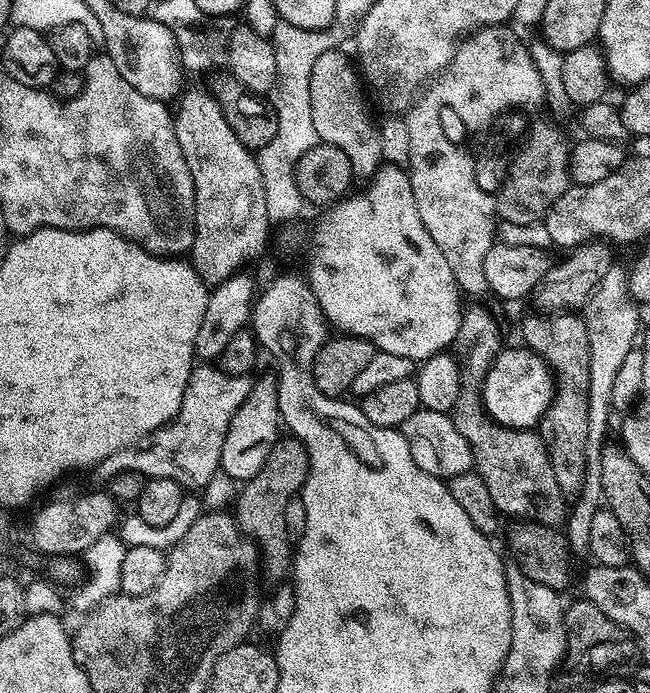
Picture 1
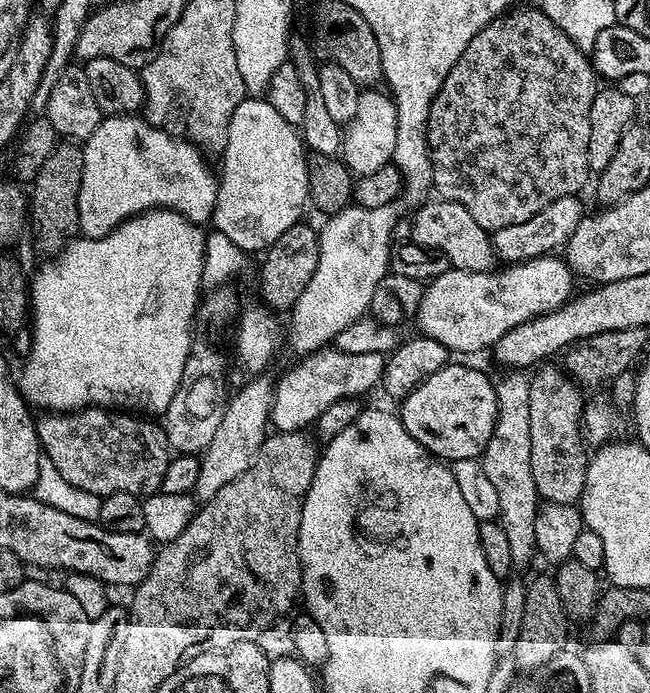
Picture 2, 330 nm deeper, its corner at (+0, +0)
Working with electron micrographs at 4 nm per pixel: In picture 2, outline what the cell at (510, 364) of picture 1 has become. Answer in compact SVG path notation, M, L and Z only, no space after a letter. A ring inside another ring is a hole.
M449 362L445 368L438 370L438 374L430 374L426 382L422 382L410 395L404 397L398 415L410 435L441 461L474 460L490 442L490 434L496 425L498 404L495 383L491 379L488 381L486 373L479 372L476 368L467 368L464 364Z

